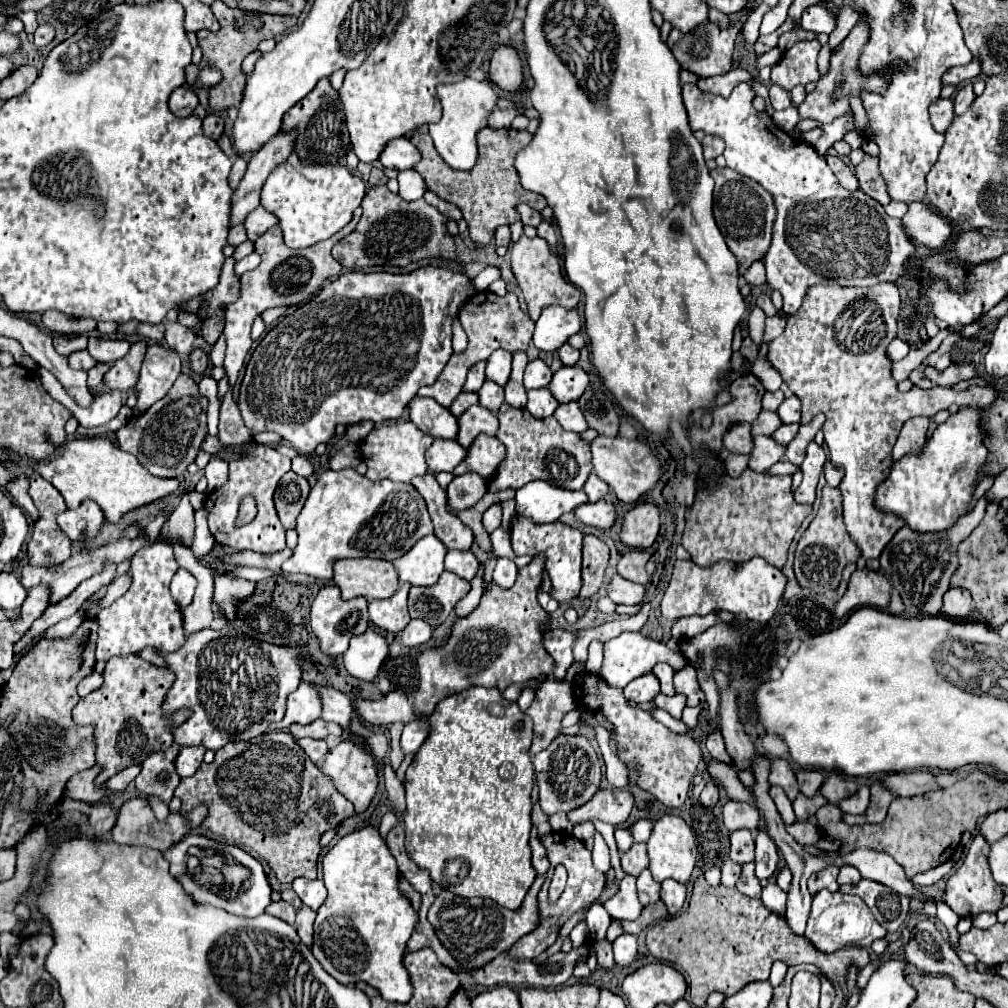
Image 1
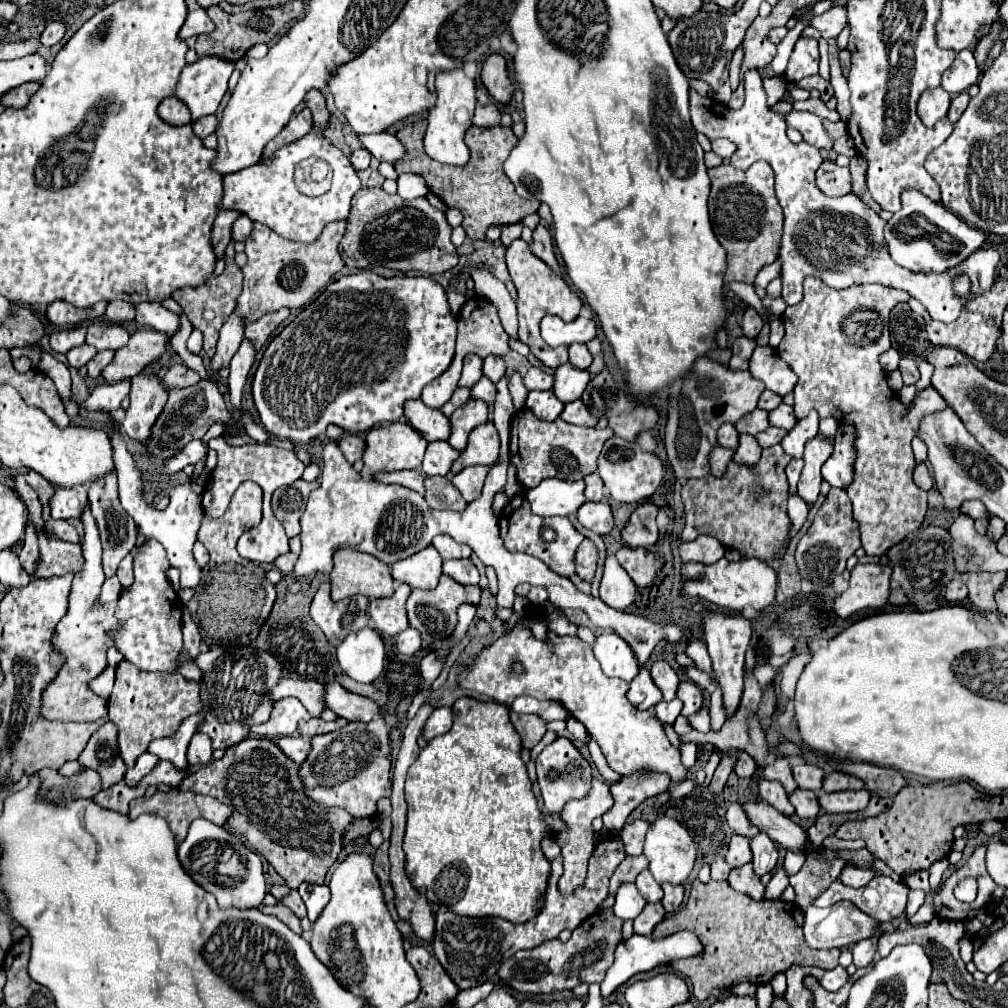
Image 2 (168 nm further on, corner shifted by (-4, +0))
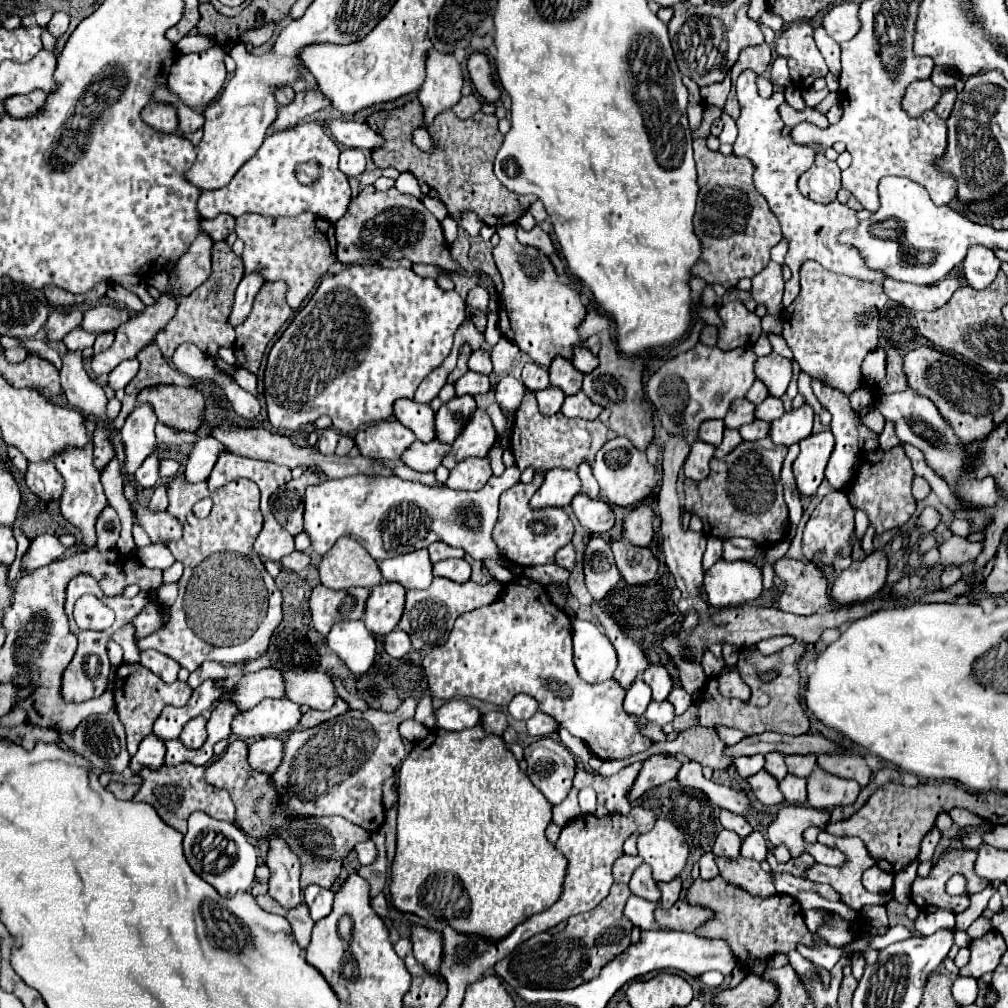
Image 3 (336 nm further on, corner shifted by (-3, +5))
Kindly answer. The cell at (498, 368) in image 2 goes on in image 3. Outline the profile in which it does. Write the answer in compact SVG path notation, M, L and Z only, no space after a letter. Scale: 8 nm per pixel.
M477 350L477 352L473 352L471 358L469 358L469 368L471 368L473 372L481 372L481 374L487 374L487 376L489 376L491 370L493 370L489 352L487 352L487 350Z

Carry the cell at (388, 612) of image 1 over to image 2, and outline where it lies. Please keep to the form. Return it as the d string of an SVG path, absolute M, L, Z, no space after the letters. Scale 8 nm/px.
M398 585L390 597L370 599L370 607L368 607L370 627L390 637L404 631L408 627L408 617L406 617L408 595L410 595L410 587Z

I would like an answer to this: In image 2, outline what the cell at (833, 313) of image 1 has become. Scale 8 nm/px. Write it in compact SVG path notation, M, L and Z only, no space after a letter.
M806 277L804 299L798 305L788 307L786 313L782 315L782 321L786 325L786 335L782 337L776 349L778 355L798 375L798 383L794 387L796 419L806 417L808 411L816 409L822 419L834 417L840 423L850 425L856 433L854 481L848 485L846 493L854 503L854 519L860 523L862 547L866 555L884 555L888 549L898 545L898 541L902 541L922 525L922 519L926 515L926 491L918 489L912 481L916 463L910 449L910 441L914 437L914 429L918 429L918 417L948 407L946 401L942 401L940 393L928 387L916 397L914 407L908 413L904 413L906 407L900 403L898 395L888 387L886 373L878 363L878 357L886 349L890 349L890 333L888 333L890 309L898 301L904 301L904 295L906 293L902 291L880 285L852 285L848 289L836 291L818 277Z

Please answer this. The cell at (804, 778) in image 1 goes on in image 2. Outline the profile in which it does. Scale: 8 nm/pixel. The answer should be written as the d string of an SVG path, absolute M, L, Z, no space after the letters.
M802 763L802 765L794 765L792 767L794 779L798 783L798 787L802 789L812 789L812 791L820 791L822 789L822 779L824 779L824 771L818 765L810 765L810 763Z

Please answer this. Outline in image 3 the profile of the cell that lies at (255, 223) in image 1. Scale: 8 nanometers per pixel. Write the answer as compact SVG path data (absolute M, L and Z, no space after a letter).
M217 216L213 220L203 220L201 222L201 230L209 232L209 236L219 242L219 240L227 240L229 232L235 230L235 218L233 216Z

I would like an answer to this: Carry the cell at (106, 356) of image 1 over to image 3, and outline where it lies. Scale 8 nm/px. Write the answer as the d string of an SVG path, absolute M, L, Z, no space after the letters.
M107 304L93 306L85 312L81 328L91 332L91 334L103 334L103 332L115 332L121 324L129 320L129 312L125 308L115 308Z

